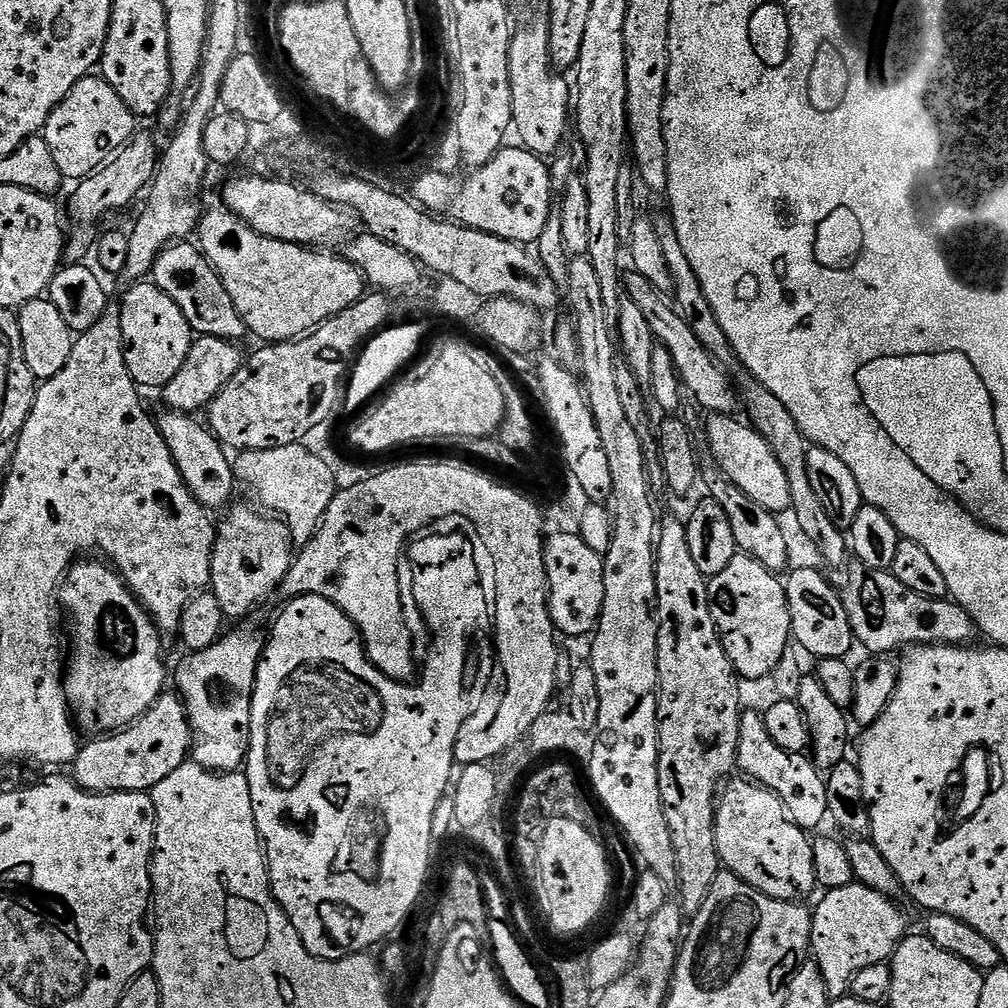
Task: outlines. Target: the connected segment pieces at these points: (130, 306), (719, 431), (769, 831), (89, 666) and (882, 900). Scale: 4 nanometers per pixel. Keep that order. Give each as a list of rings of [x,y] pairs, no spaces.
[[[136,282],[124,296],[124,305],[118,308],[120,321],[122,322],[122,334],[124,335],[124,357],[130,374],[136,380],[141,389],[156,388],[162,390],[182,370],[182,362],[186,362],[186,354],[190,354],[190,346],[194,339],[194,333],[186,322],[186,314],[178,310],[174,298],[167,296],[163,290],[157,288],[151,282]]]
[[[714,414],[708,419],[706,436],[711,452],[716,455],[716,464],[723,475],[734,482],[740,490],[750,494],[758,506],[777,514],[787,513],[792,506],[790,498],[790,478],[786,478],[786,470],[782,470],[782,462],[774,458],[774,450],[758,434],[751,424],[743,419],[735,420],[732,414]]]
[[[747,778],[739,779],[733,779],[718,796],[716,845],[721,865],[770,898],[803,901],[818,888],[809,833],[788,817],[784,803],[773,792]]]
[[[80,558],[76,563],[69,568],[68,572],[64,575],[64,579],[60,582],[60,590],[58,593],[58,604],[64,612],[68,615],[68,620],[72,623],[72,653],[67,653],[66,667],[64,670],[64,693],[68,699],[68,703],[72,709],[72,714],[75,723],[79,725],[85,733],[88,734],[111,734],[119,732],[121,728],[127,728],[134,723],[135,720],[139,720],[141,716],[145,716],[146,713],[154,706],[154,702],[165,695],[166,688],[164,688],[164,679],[169,679],[170,672],[164,669],[164,648],[160,645],[160,639],[162,639],[162,633],[159,628],[156,627],[151,616],[148,615],[148,611],[144,609],[143,604],[137,600],[136,595],[128,589],[128,585],[124,583],[124,577],[112,567],[111,563],[105,562],[103,559],[92,560],[100,558]]]
[[[859,882],[829,889],[824,896],[813,909],[810,948],[833,1001],[847,995],[857,974],[866,967],[889,961],[908,929],[903,912],[891,897]]]

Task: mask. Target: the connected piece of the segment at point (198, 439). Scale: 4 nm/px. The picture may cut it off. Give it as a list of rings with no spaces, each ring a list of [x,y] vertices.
[[[164,410],[161,416],[155,417],[156,425],[160,428],[162,438],[170,450],[190,494],[194,494],[196,501],[209,510],[220,507],[223,509],[233,503],[232,491],[238,488],[233,472],[233,461],[207,423],[200,421],[199,424],[196,420],[199,419],[195,415],[171,410]]]

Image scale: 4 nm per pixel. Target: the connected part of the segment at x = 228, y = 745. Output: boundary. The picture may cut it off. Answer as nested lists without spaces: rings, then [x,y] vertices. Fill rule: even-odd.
[[[236,626],[232,633],[221,635],[220,638],[213,642],[206,649],[200,651],[193,651],[188,654],[184,661],[180,664],[180,669],[174,672],[174,680],[180,683],[180,689],[178,689],[178,695],[181,700],[184,701],[184,709],[188,711],[188,721],[192,727],[192,750],[190,753],[191,759],[195,763],[200,764],[203,768],[209,769],[213,772],[231,772],[239,769],[241,765],[245,763],[248,755],[248,743],[250,742],[250,710],[252,709],[252,695],[256,689],[256,665],[259,664],[261,656],[264,655],[264,645],[266,643],[265,637],[260,637],[260,632],[256,628],[240,628],[244,626]]]

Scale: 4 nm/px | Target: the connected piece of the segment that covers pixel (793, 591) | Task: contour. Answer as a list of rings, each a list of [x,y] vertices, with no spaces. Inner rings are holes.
[[[793,567],[787,573],[784,593],[788,599],[788,609],[790,610],[790,622],[792,623],[792,640],[806,653],[816,656],[820,660],[838,660],[847,654],[853,642],[852,627],[850,618],[846,618],[844,602],[839,591],[832,589],[832,584],[816,568],[796,568]]]

